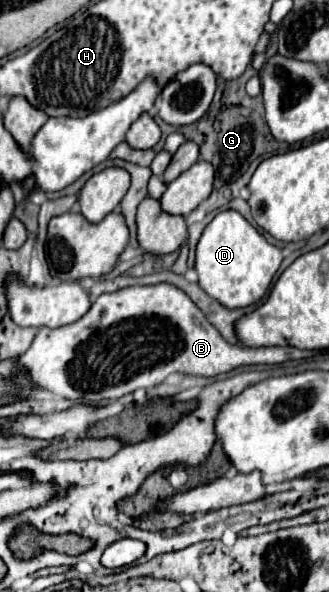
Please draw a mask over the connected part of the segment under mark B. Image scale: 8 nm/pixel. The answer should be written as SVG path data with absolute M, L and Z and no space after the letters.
M173 284L155 286L129 286L111 294L101 294L91 310L77 320L61 328L39 328L31 348L21 356L19 364L25 366L39 388L47 388L61 398L101 402L107 398L121 398L137 388L153 388L161 384L169 374L197 374L217 376L245 364L279 364L285 360L301 360L313 356L311 350L299 350L293 346L271 346L271 348L247 348L235 346L221 338L213 324L207 322L197 304Z

